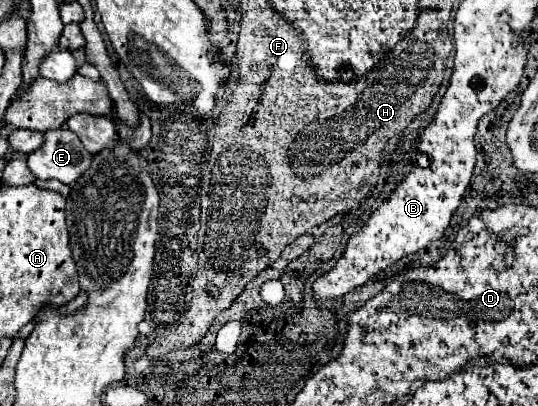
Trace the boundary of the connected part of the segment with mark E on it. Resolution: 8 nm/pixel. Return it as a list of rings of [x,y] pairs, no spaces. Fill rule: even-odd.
[[[69,128],[49,130],[43,138],[41,150],[27,154],[27,166],[35,178],[55,178],[63,184],[73,184],[91,166],[91,154]]]

